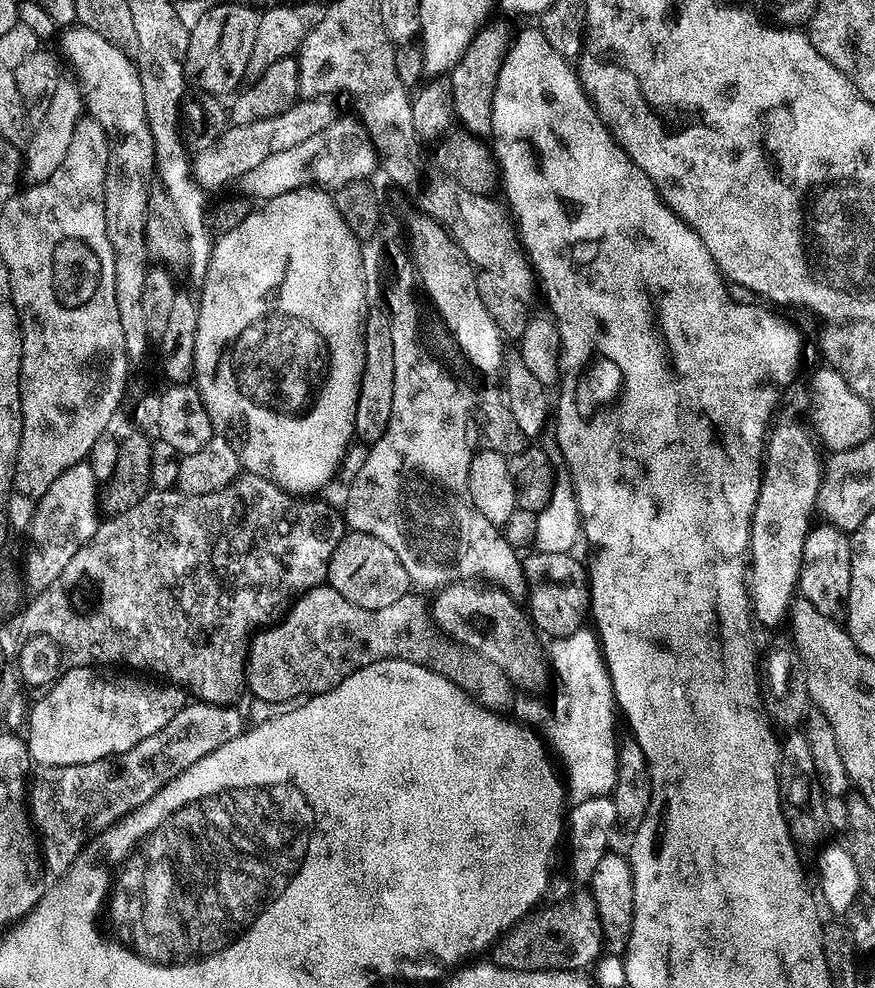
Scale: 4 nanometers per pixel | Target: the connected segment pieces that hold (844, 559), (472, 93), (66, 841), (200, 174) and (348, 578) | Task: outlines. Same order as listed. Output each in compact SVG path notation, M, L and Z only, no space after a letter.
M820 522L809 527L802 546L798 592L814 606L814 610L833 618L845 615L850 594L850 542L849 533L838 530L833 524Z
M494 24L484 33L477 35L462 54L462 58L452 67L452 114L459 127L477 138L485 137L492 130L492 107L494 90L498 86L498 74L502 70L504 56L508 52L510 32L504 24Z
M188 702L182 710L172 715L170 722L166 722L166 726L158 730L158 734L142 738L138 746L134 746L119 759L109 758L78 766L40 768L37 776L35 773L30 780L30 820L34 825L39 847L40 844L44 847L44 860L48 863L49 870L56 872L55 874L63 874L72 867L72 863L82 851L82 845L89 839L88 831L91 830L92 824L96 830L103 830L115 824L134 809L142 807L154 794L161 792L185 768L206 758L206 754L218 750L223 744L238 738L246 728L245 717L241 709L240 712L238 709L239 707L227 704Z
M317 98L314 100L297 99L282 114L274 114L274 118L266 118L262 122L250 122L229 127L215 142L209 143L200 153L195 153L192 162L192 175L196 183L205 190L218 188L227 180L235 181L258 166L262 158L270 158L270 154L278 154L282 150L290 150L290 146L298 146L306 142L306 138L314 138L314 134L326 130L326 126L338 119L338 112L331 104L331 99Z
M351 530L345 531L342 542L338 542L338 550L334 550L334 558L330 558L326 584L338 590L346 602L354 602L354 606L362 606L366 610L382 610L382 606L390 606L398 602L398 598L409 595L413 587L406 574L406 566L398 562L398 554L394 554L386 542L374 538L374 534Z

